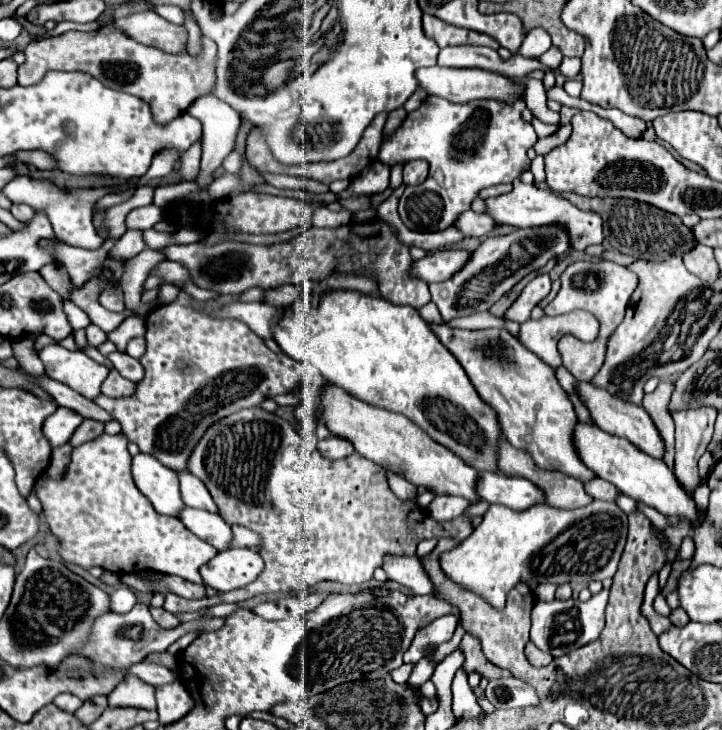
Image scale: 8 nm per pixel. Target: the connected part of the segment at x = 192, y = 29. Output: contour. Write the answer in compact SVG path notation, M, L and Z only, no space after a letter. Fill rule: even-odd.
M184 12L184 14L186 14L186 20L184 20L184 28L188 30L188 46L192 48L192 52L196 52L196 40L200 40L202 32L200 32L198 24L194 22L192 14L190 14L190 12Z

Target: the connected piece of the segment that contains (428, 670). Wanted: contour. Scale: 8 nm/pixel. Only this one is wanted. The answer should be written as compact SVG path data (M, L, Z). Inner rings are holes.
M422 658L422 660L412 668L412 674L410 674L410 678L408 678L408 684L412 684L412 686L422 686L424 682L430 680L434 668L436 668L436 664L428 664L428 660Z

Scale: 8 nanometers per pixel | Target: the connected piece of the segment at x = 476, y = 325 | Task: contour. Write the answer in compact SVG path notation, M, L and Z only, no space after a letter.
M482 312L482 314L476 314L476 316L466 316L466 318L460 318L460 320L452 320L448 324L452 328L466 328L466 330L488 330L488 328L504 330L506 328L504 320L496 318L490 312Z

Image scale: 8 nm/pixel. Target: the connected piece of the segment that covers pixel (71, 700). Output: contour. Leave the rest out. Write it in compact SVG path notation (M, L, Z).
M60 694L60 696L54 700L54 704L56 704L58 708L66 710L66 712L74 712L74 710L78 710L78 708L80 708L82 700L80 700L80 698L76 698L74 694Z

